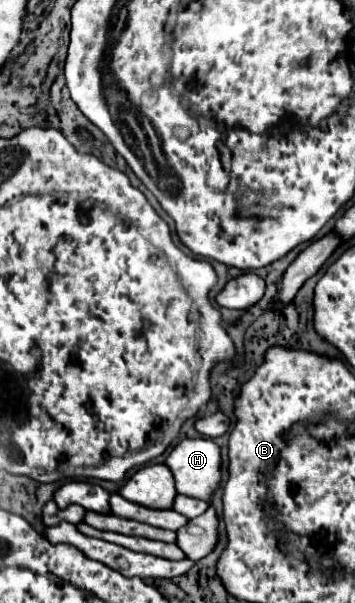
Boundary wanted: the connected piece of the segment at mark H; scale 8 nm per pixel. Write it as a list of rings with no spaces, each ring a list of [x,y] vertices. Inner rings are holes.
[[[183,439],[165,459],[165,465],[175,475],[177,491],[203,501],[211,501],[211,495],[221,485],[221,463],[221,447],[211,439]]]

